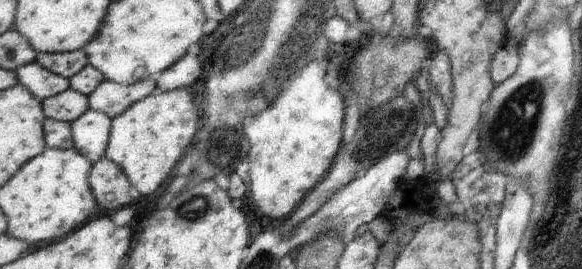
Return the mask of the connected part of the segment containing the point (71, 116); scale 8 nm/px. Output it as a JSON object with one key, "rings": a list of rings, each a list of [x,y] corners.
{"rings":[[[72,88],[41,101],[48,119],[69,123],[78,120],[91,109],[89,96]]]}

